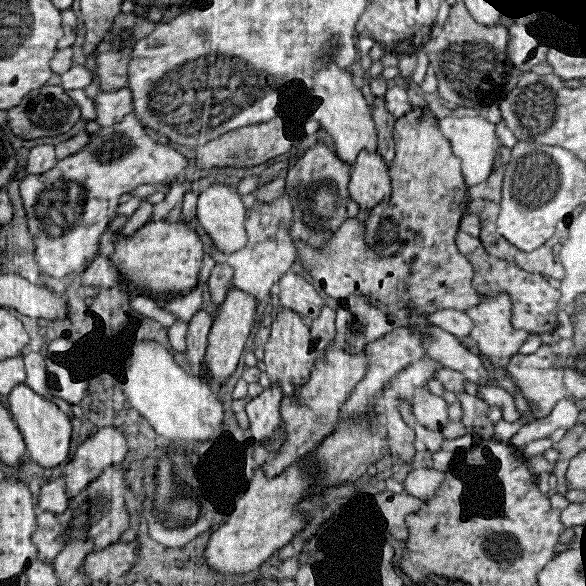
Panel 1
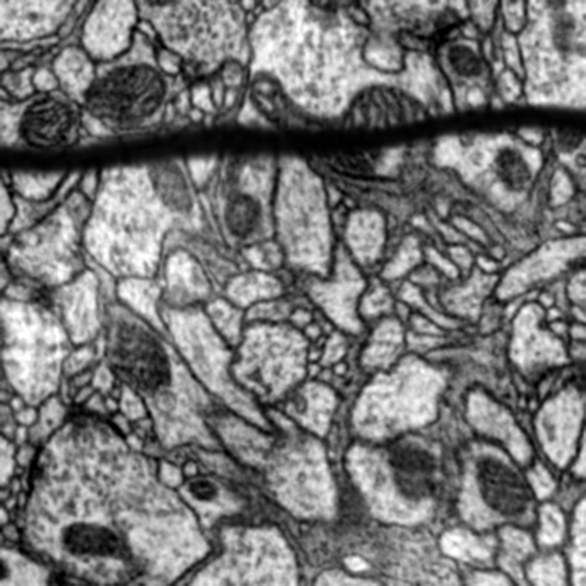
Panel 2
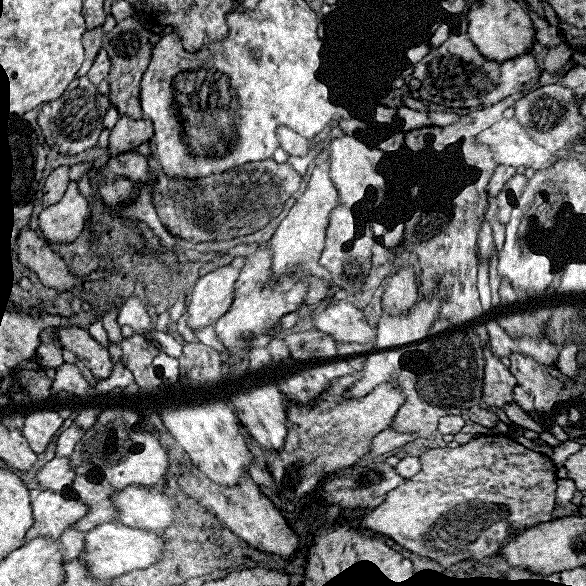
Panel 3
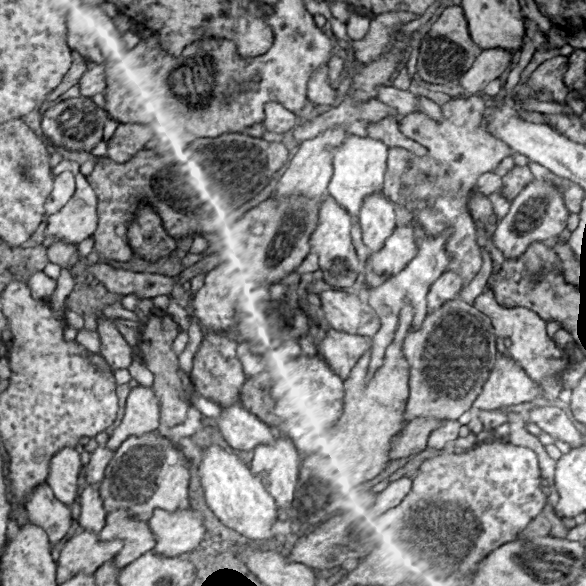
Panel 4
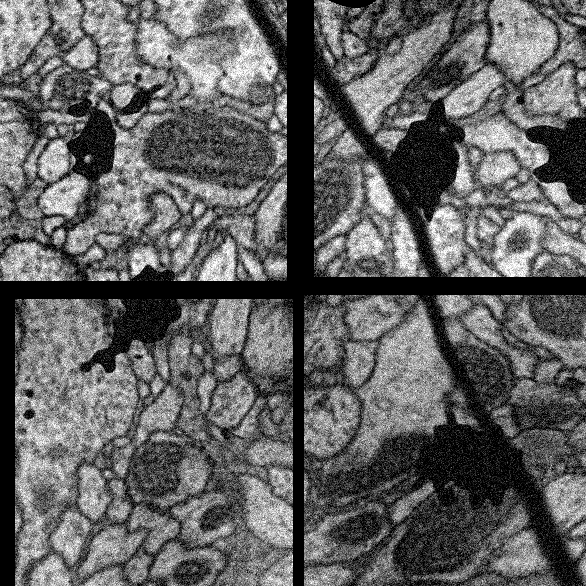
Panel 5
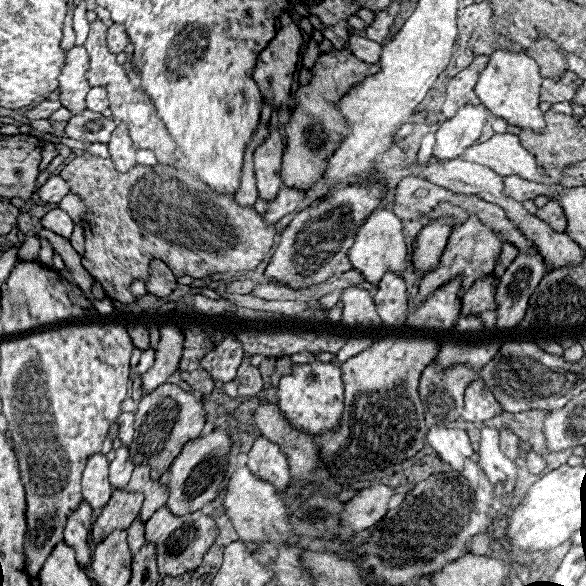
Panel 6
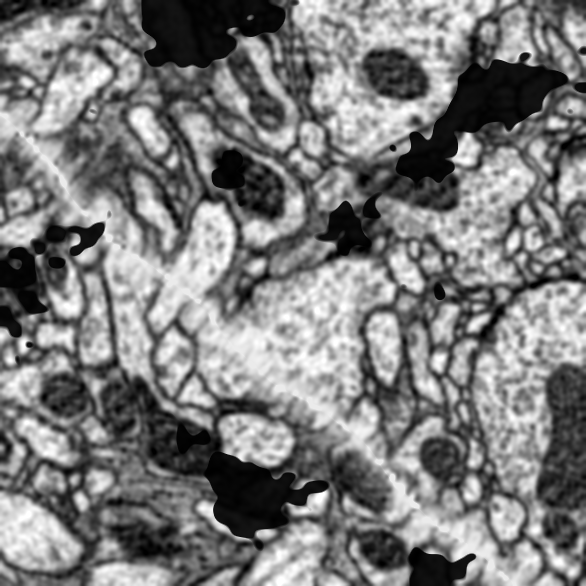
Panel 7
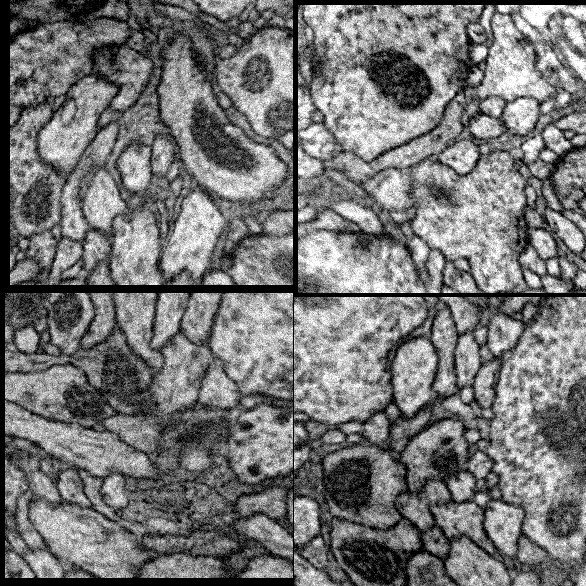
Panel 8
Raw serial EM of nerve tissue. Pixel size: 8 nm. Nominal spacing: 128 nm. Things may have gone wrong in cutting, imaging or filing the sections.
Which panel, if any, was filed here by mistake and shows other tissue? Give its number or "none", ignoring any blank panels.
none

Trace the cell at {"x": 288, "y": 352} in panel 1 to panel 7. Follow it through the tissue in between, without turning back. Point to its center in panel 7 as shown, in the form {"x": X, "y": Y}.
{"x": 254, "y": 443}

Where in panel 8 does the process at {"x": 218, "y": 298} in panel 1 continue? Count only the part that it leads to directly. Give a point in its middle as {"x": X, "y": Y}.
{"x": 375, "y": 428}

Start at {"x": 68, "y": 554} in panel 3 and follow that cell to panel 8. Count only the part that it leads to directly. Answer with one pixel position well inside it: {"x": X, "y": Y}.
{"x": 433, "y": 542}

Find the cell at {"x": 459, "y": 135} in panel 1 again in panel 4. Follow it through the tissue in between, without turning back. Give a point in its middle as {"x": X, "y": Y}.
{"x": 572, "y": 160}

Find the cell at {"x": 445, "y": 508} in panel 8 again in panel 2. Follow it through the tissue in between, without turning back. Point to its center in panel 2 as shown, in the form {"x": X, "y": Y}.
{"x": 548, "y": 571}

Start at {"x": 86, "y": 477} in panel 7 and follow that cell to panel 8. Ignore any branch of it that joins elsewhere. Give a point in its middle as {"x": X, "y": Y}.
{"x": 112, "y": 492}

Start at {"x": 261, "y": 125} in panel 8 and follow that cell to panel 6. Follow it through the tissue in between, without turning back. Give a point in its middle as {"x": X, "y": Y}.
{"x": 318, "y": 124}

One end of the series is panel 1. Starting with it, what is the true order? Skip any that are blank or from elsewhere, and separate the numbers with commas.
1, 2, 3, 4, 5, 6, 7, 8

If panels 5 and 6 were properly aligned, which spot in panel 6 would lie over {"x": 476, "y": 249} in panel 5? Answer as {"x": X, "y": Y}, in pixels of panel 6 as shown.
{"x": 491, "y": 268}

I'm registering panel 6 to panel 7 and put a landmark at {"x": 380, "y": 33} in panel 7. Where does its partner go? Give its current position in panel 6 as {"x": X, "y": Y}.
{"x": 198, "y": 14}

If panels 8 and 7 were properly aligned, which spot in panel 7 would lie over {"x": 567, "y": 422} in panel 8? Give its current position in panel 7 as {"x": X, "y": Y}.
{"x": 546, "y": 409}

